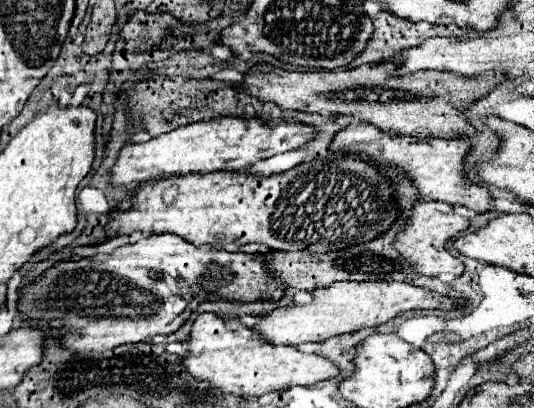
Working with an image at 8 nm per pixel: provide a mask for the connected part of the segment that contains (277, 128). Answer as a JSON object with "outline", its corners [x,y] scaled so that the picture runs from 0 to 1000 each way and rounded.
{"outline":[[[403,289],[328,314],[313,328],[264,353],[234,353],[208,412],[208,451],[215,461],[320,426],[388,426],[406,417],[451,417],[463,402],[556,368],[590,333],[590,319],[560,299],[489,299],[485,289]]]}

